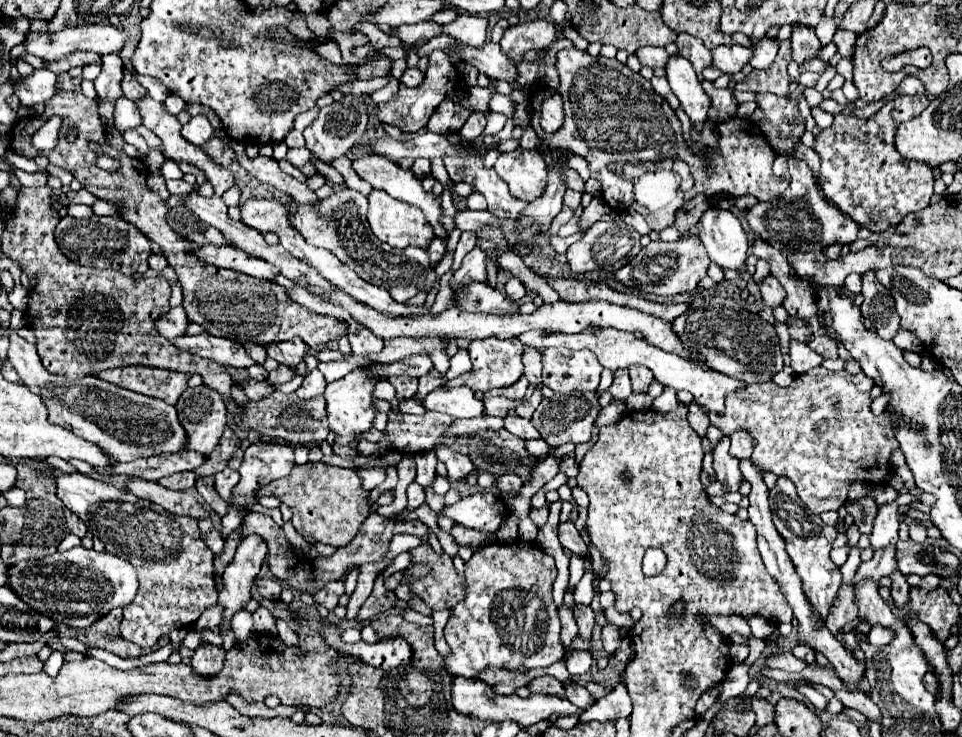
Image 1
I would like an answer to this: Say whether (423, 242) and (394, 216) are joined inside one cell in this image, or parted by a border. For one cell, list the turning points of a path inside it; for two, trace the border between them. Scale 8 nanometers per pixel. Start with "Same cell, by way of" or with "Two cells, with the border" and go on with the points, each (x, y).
Same cell, by way of (410, 227)

